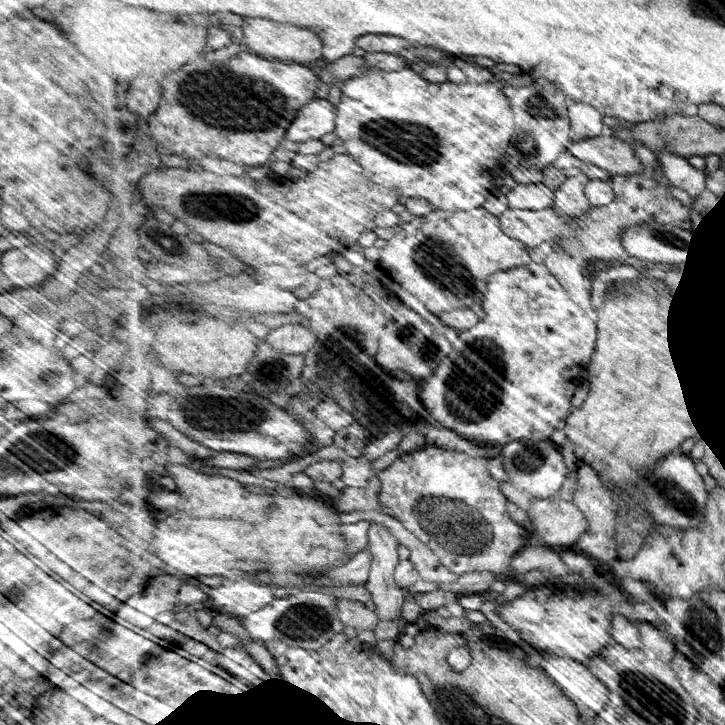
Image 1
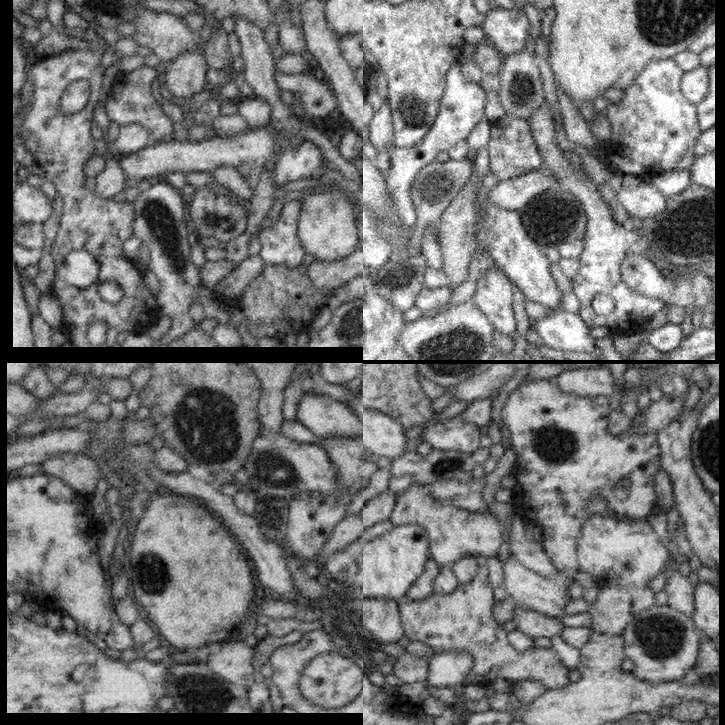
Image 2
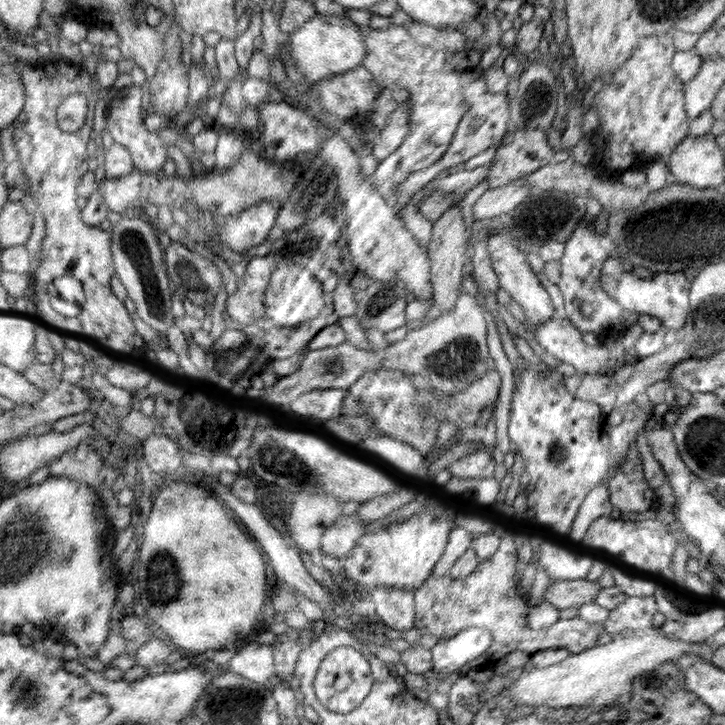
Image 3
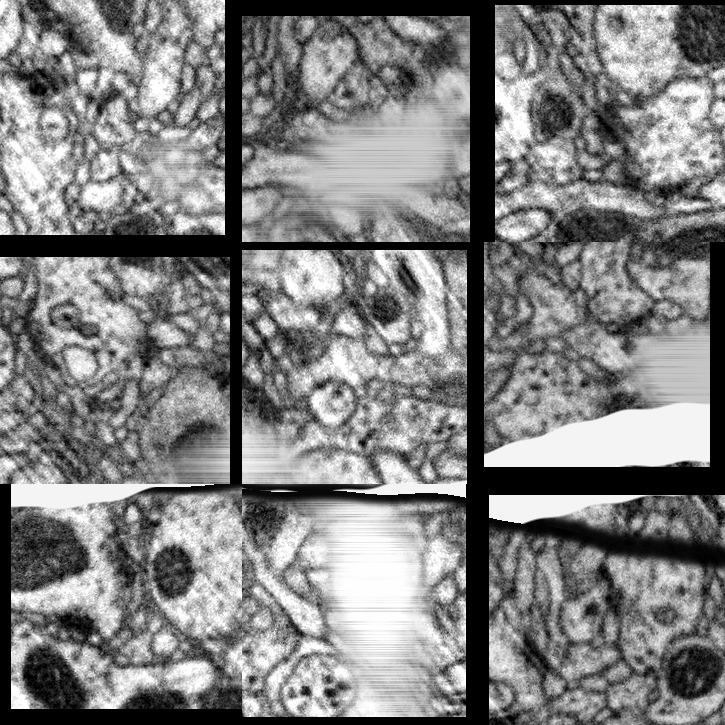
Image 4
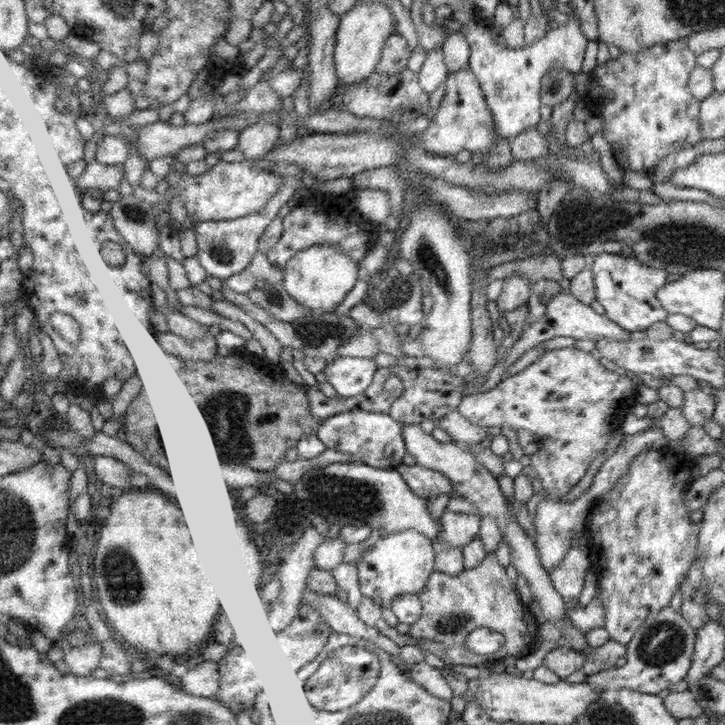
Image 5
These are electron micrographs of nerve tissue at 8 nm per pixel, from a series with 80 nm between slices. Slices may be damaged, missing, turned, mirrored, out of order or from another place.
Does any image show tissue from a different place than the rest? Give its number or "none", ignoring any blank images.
1

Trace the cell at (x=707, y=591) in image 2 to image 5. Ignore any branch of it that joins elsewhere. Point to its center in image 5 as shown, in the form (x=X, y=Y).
(x=710, y=642)

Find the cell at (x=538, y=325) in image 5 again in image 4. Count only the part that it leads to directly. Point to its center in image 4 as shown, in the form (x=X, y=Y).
(x=553, y=312)

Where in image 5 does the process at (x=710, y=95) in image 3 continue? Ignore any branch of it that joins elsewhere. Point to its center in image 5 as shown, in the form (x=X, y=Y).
(x=715, y=112)

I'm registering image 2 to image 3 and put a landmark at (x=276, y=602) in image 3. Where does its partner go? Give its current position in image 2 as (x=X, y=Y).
(x=257, y=607)

